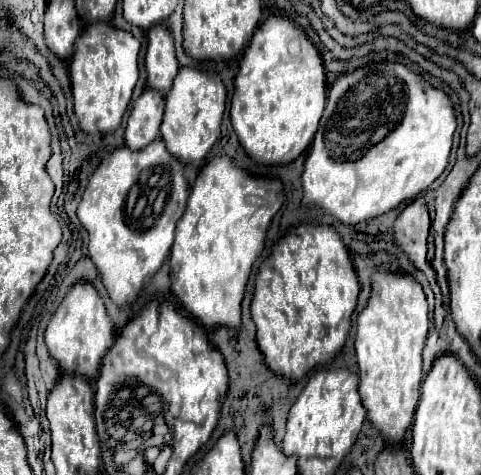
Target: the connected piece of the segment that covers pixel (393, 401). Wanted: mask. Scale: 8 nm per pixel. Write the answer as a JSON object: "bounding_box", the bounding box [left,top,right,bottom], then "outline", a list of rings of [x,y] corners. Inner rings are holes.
{"bounding_box":[355,272,429,446],"outline":[[[375,272],[371,276],[373,292],[365,306],[365,310],[357,316],[357,338],[355,338],[355,352],[359,362],[359,394],[363,396],[363,406],[367,410],[367,420],[373,424],[375,430],[391,444],[399,446],[405,438],[405,432],[413,420],[417,402],[419,402],[419,388],[423,378],[421,366],[421,348],[425,346],[429,334],[429,306],[419,282],[415,282],[407,274],[391,274],[391,272]]]}

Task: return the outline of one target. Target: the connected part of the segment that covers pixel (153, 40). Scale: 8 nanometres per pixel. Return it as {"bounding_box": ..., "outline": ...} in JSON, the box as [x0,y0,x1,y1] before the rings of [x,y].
{"bounding_box":[145,24,179,92],"outline":[[[157,24],[147,32],[147,56],[145,56],[145,66],[147,66],[147,86],[159,92],[171,90],[171,82],[175,74],[179,72],[179,62],[175,58],[175,48],[173,48],[173,36],[171,32]]]}

